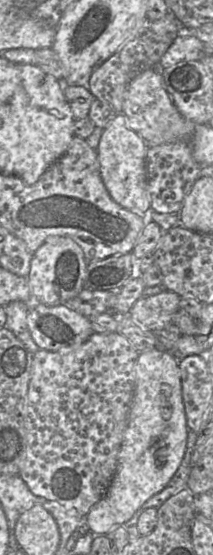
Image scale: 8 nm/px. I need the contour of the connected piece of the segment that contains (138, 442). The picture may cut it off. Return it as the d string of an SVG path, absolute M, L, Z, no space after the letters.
M163 349L139 353L135 365L135 387L116 470L106 494L85 517L91 532L106 535L113 528L126 523L148 499L167 486L184 457L188 431L179 360Z

